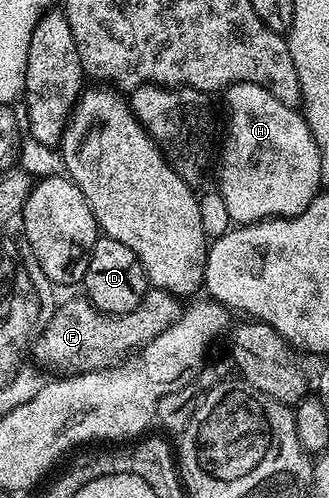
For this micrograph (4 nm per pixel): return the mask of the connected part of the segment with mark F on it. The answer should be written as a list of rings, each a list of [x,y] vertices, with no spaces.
[[[155,289],[146,292],[144,300],[127,315],[108,315],[99,311],[87,297],[68,299],[65,303],[63,300],[56,310],[51,312],[49,319],[52,320],[49,321],[48,328],[41,337],[39,334],[40,359],[49,363],[56,373],[79,373],[106,367],[121,353],[129,349],[139,349],[154,337],[158,337],[158,333],[174,325],[181,314],[182,303],[177,296],[171,295],[169,291]]]

